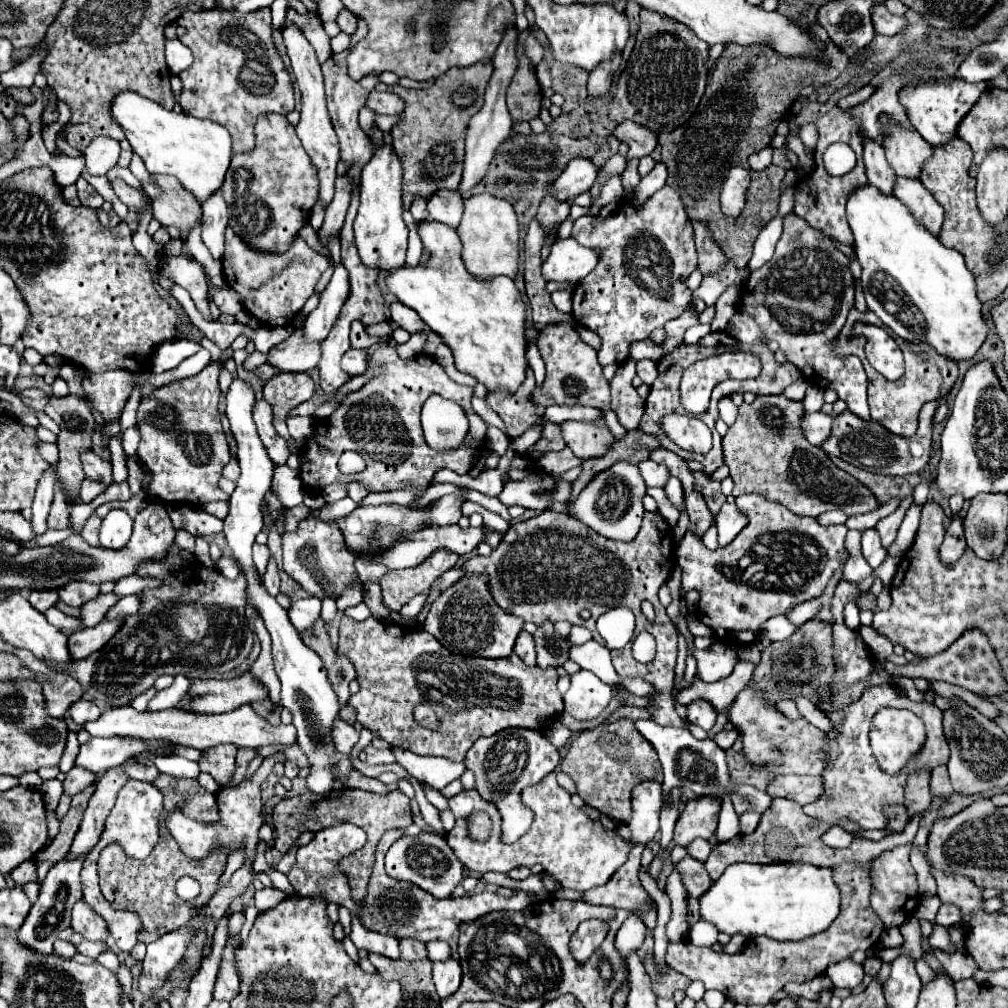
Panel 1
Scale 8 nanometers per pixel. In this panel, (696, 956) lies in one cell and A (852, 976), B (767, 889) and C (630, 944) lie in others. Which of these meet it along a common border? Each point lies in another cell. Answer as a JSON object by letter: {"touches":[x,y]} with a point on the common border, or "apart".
{"A":{"touches":[836,962]},"B":{"touches":[816,933]},"C":"apart"}

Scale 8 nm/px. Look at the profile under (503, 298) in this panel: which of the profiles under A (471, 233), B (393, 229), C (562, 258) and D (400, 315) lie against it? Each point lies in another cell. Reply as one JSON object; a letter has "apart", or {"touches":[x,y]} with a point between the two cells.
{"A":{"touches":[467,268]},"B":{"touches":[396,269]},"C":"apart","D":{"touches":[413,310]}}

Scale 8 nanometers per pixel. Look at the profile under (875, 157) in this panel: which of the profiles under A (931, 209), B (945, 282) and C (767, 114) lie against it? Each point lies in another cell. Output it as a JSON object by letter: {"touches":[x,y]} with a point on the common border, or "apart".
{"A":{"touches":[894,185]},"B":{"touches":[880,191]},"C":"apart"}

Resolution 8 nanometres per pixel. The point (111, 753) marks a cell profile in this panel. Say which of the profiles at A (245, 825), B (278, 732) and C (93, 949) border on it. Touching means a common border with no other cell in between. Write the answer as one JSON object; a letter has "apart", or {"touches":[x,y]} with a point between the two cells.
{"A":"apart","B":{"touches":[135,737]},"C":"apart"}

